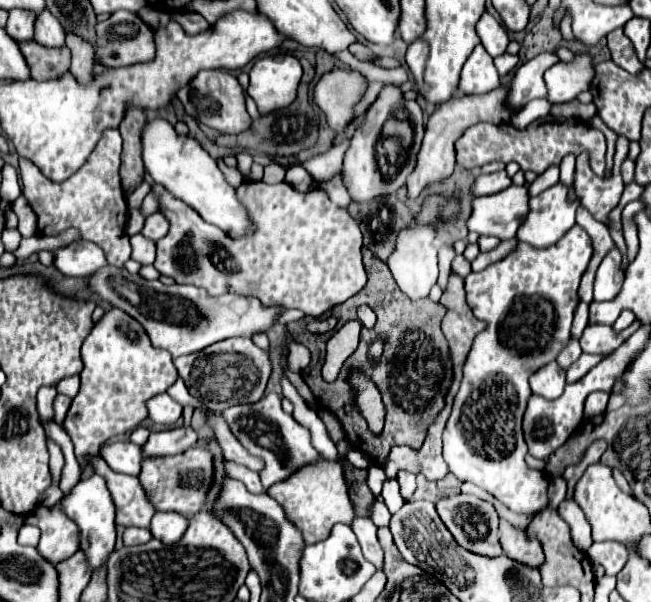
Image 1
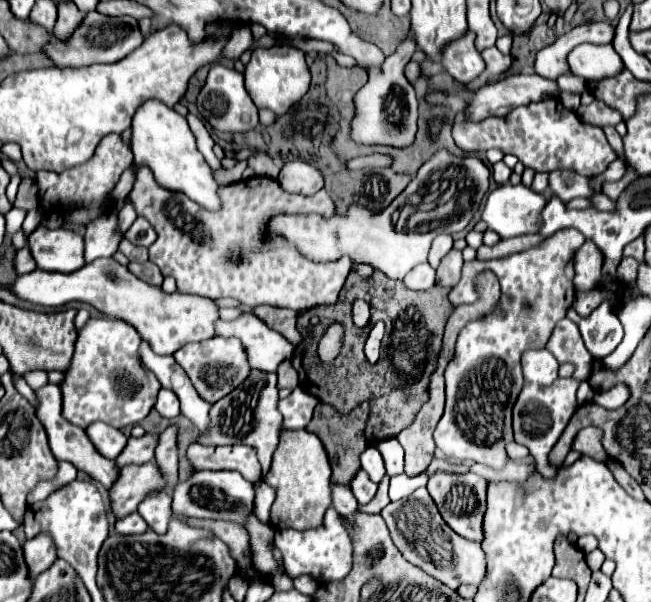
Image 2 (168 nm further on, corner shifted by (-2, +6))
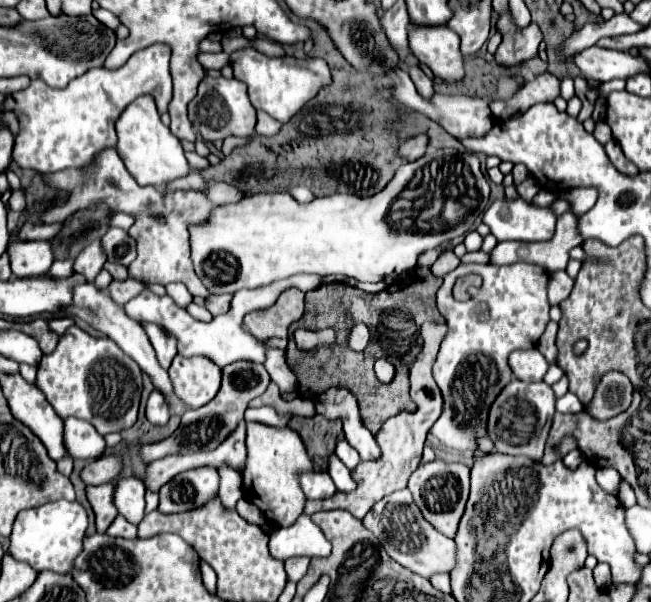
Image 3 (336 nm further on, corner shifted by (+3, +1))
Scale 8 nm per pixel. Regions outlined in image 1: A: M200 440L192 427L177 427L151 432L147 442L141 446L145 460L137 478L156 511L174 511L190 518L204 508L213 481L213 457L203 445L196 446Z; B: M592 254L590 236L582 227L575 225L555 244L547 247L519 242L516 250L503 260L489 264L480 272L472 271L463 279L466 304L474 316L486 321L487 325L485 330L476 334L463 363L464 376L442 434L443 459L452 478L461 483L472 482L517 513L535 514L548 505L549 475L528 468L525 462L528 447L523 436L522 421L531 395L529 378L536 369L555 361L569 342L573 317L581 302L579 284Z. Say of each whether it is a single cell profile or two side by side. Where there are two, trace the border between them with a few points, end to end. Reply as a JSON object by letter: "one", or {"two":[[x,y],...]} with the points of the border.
{"A":{"two":[[195,446],[187,447],[174,454],[145,458]]},"B":"one"}

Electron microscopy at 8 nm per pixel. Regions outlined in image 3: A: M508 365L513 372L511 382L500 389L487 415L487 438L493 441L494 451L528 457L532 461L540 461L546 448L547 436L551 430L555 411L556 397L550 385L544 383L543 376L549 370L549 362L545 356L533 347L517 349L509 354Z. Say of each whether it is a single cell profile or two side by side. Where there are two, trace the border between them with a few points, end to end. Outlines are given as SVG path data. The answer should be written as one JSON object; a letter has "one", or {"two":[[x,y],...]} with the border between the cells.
{"A":{"two":[[514,378],[527,382],[541,381]]}}

